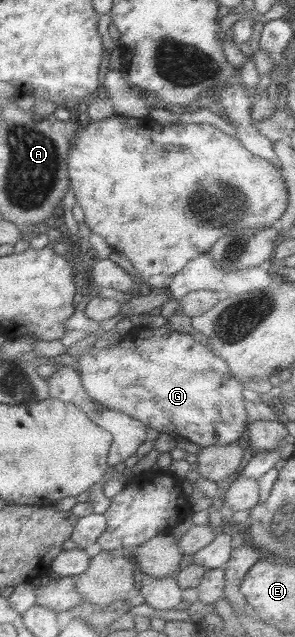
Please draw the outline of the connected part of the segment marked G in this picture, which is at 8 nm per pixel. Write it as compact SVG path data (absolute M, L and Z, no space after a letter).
M165 323L155 329L145 326L134 329L134 333L130 331L130 335L122 337L122 341L119 339L109 348L91 348L84 354L80 353L76 356L78 364L73 367L78 370L86 395L102 407L137 419L158 433L169 433L177 439L184 438L200 448L206 448L234 444L245 433L249 422L241 383L230 377L224 361L212 353L190 335L174 331Z

